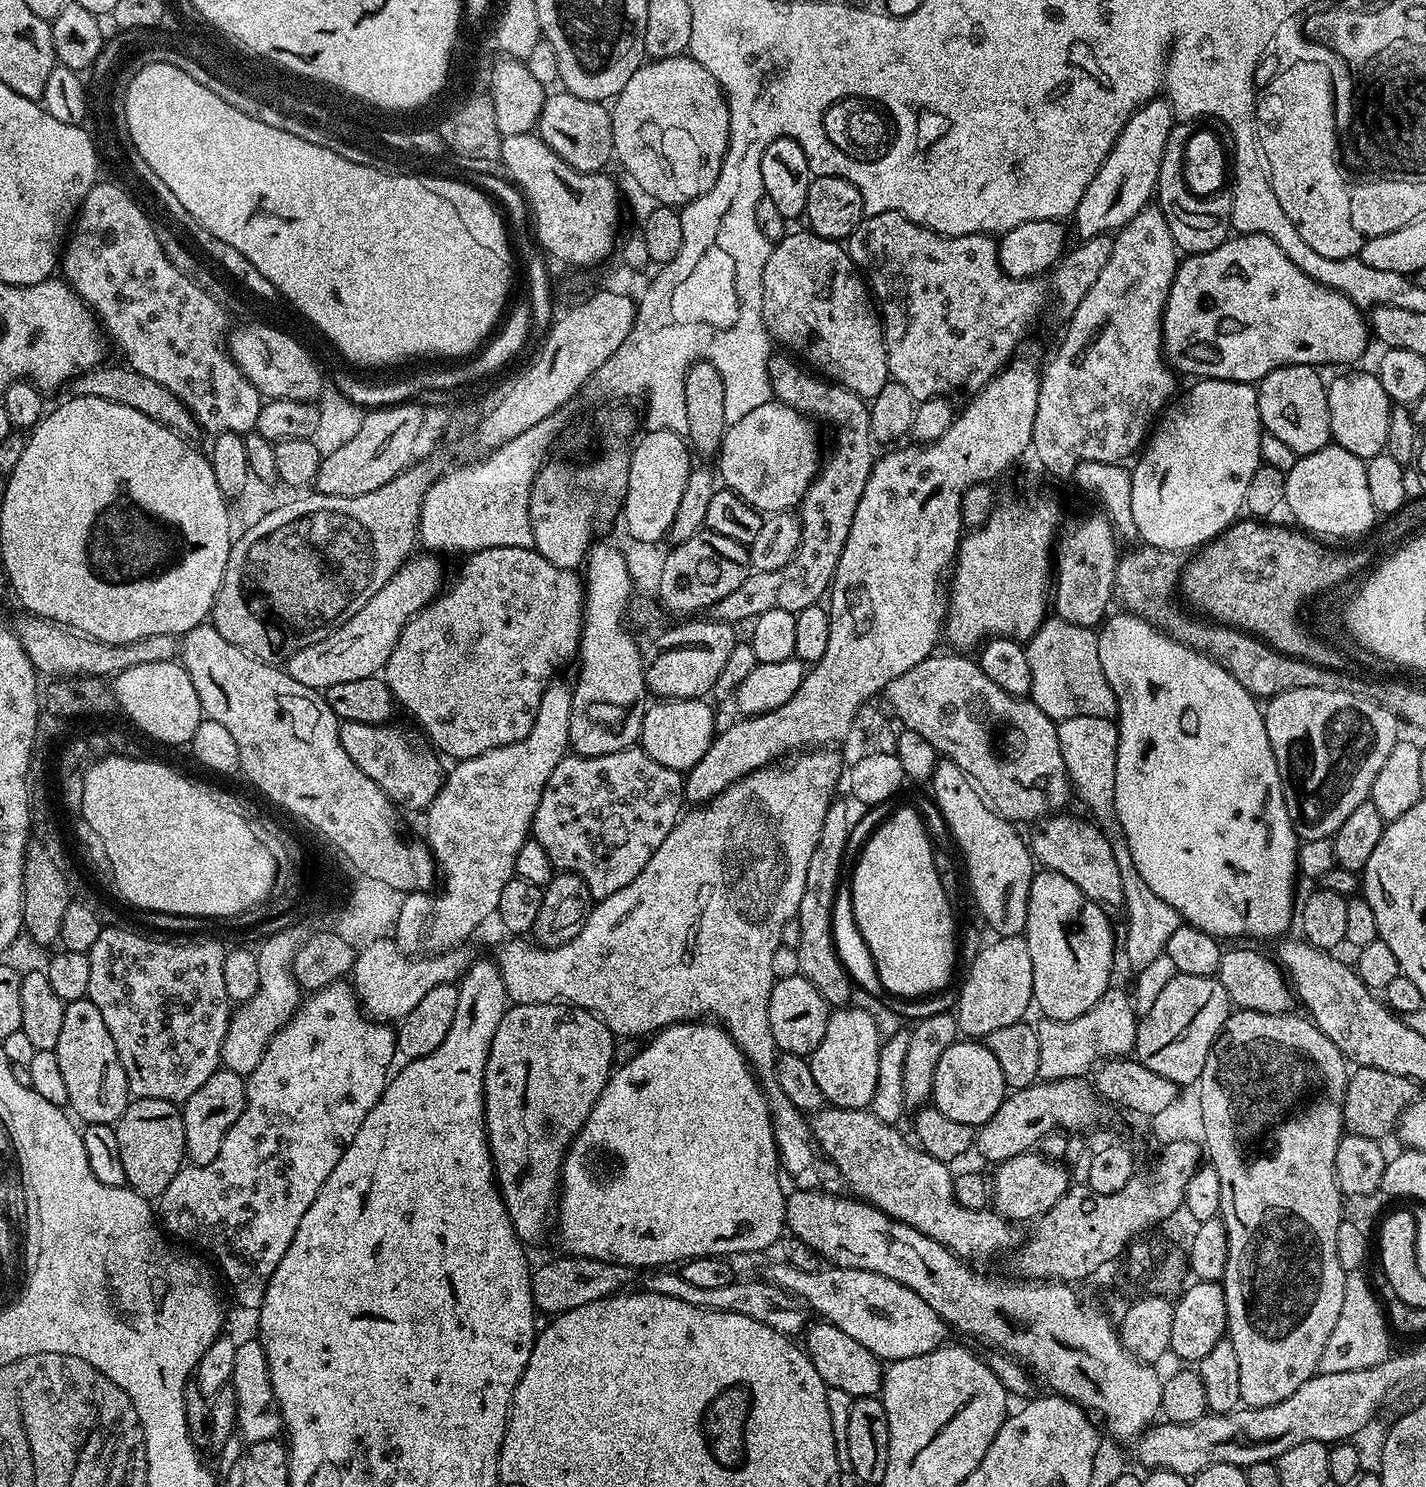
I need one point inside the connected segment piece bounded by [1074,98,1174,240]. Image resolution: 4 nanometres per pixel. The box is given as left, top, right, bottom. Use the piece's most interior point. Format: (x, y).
(1127, 178)

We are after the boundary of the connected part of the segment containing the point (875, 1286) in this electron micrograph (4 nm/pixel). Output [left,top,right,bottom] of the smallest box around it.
[766,1264,950,1362]

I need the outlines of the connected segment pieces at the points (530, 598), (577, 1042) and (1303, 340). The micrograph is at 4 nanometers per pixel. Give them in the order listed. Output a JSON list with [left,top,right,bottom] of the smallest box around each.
[[382,546,584,762],[484,1004,618,1246],[1164,231,1370,384]]

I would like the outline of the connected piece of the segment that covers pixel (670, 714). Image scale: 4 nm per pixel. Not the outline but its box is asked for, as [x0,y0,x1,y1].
[639,698,718,773]

